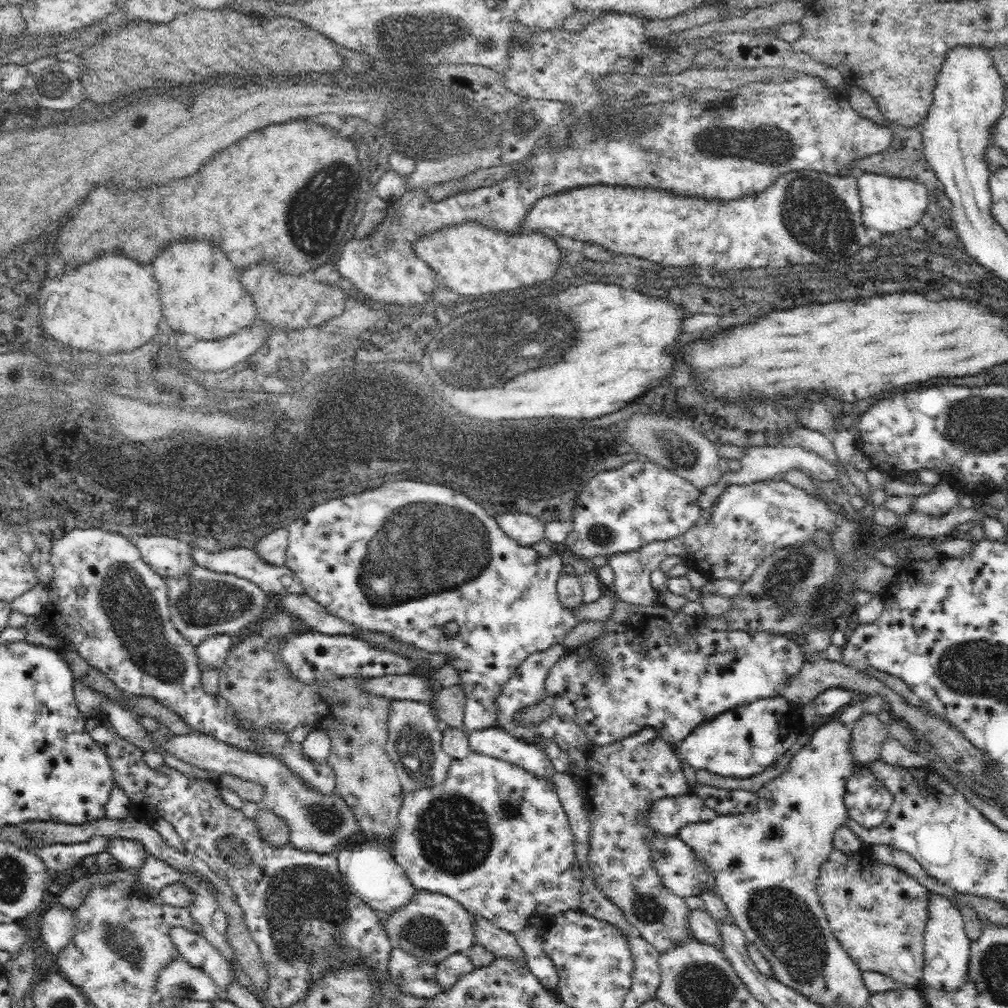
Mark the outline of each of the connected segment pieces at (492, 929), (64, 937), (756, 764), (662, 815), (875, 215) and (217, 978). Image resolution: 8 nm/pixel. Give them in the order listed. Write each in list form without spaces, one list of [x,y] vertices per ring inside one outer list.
[[[478,915],[474,917],[476,944],[484,946],[496,957],[510,959],[522,958],[525,961],[524,952],[522,952],[522,948],[518,945],[517,934],[498,928],[494,923],[484,917]]]
[[[58,904],[46,911],[39,922],[41,939],[48,952],[57,955],[66,949],[73,938],[74,911]]]
[[[778,694],[736,706],[702,722],[684,740],[673,744],[674,752],[681,762],[695,771],[706,769],[723,777],[743,779],[772,766],[804,729],[801,706]]]
[[[695,793],[660,798],[643,817],[658,834],[677,837],[683,826],[710,822],[716,811],[706,806]]]
[[[864,173],[857,178],[857,185],[864,226],[882,230],[882,232],[896,232],[902,228],[916,226],[929,205],[928,190],[920,181]]]
[[[174,927],[170,931],[170,939],[186,961],[192,966],[208,973],[218,985],[219,1000],[227,1000],[226,989],[234,980],[230,963],[221,953],[211,946],[200,933],[184,927]]]

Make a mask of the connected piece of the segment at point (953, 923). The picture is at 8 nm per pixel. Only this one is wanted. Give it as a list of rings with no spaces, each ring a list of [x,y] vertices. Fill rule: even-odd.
[[[929,893],[929,919],[924,936],[924,970],[922,985],[938,991],[956,992],[967,981],[971,941],[965,933],[963,914],[948,897]]]

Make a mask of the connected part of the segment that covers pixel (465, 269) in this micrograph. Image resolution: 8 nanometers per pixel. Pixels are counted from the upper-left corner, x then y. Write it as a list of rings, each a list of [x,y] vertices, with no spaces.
[[[476,222],[452,225],[431,235],[418,237],[414,250],[438,277],[444,278],[447,292],[462,296],[494,294],[532,286],[538,280],[554,280],[561,262],[561,249],[555,235],[544,231],[516,233],[497,231]]]

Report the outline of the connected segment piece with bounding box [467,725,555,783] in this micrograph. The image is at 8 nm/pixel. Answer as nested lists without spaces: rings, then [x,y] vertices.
[[[500,725],[473,730],[467,737],[472,751],[516,763],[536,777],[553,783],[555,766],[538,745],[513,737]]]

